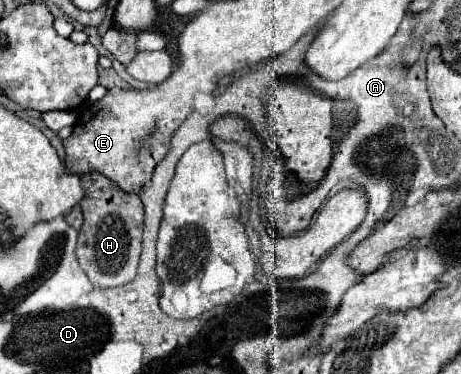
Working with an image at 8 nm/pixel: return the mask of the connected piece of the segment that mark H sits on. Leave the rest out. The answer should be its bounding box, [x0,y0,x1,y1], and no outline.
[77,176,143,288]

